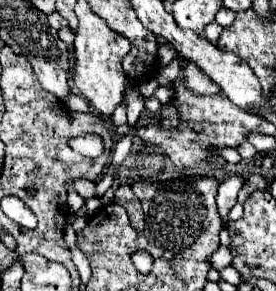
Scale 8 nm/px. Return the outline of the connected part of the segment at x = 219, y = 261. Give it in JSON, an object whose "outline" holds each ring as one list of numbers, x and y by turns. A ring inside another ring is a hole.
{"outline":[[218,248,218,250,210,256,210,262,212,263,212,268,221,271,225,265,230,265,232,262,230,250,228,250,228,248]]}

